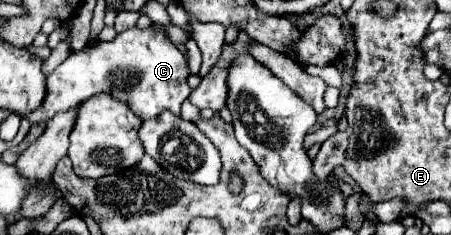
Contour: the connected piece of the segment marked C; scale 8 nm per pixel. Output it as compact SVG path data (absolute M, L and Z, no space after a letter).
M153 24L145 30L129 28L117 34L111 42L95 42L85 50L73 50L69 58L47 76L45 102L25 118L33 124L47 122L53 118L53 114L69 110L89 100L89 96L101 92L109 92L115 98L129 102L133 112L139 114L143 120L155 118L163 110L179 114L183 100L191 94L187 78L189 68L185 64L185 56L173 46L163 26Z

